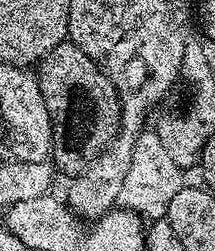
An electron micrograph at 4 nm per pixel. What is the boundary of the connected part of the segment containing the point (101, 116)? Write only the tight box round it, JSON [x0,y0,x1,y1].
[37,40,119,174]

